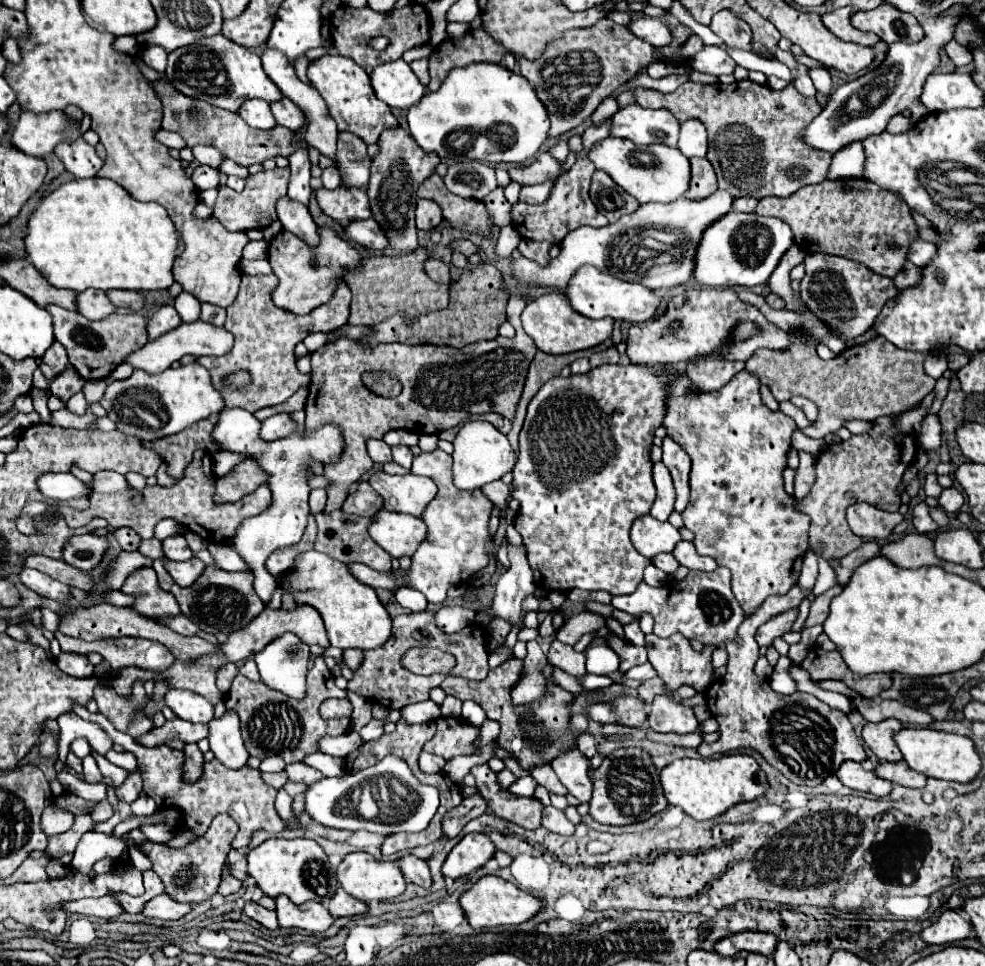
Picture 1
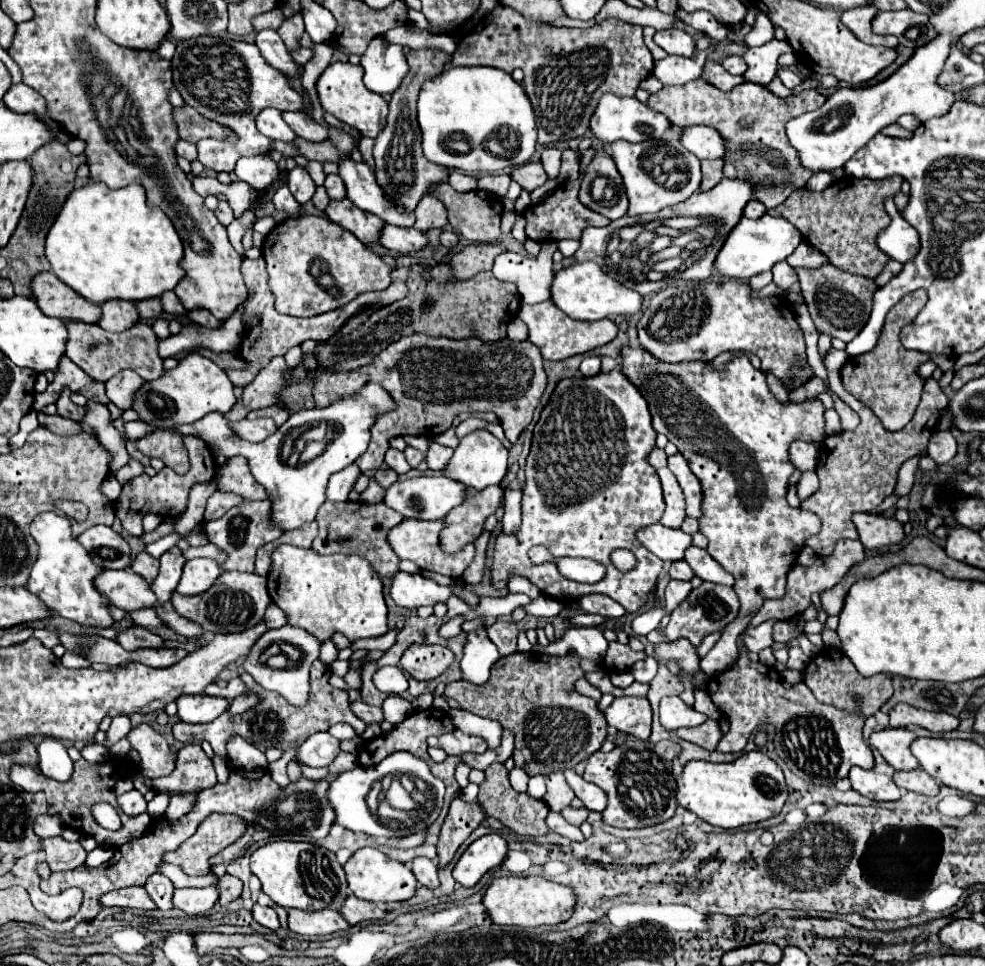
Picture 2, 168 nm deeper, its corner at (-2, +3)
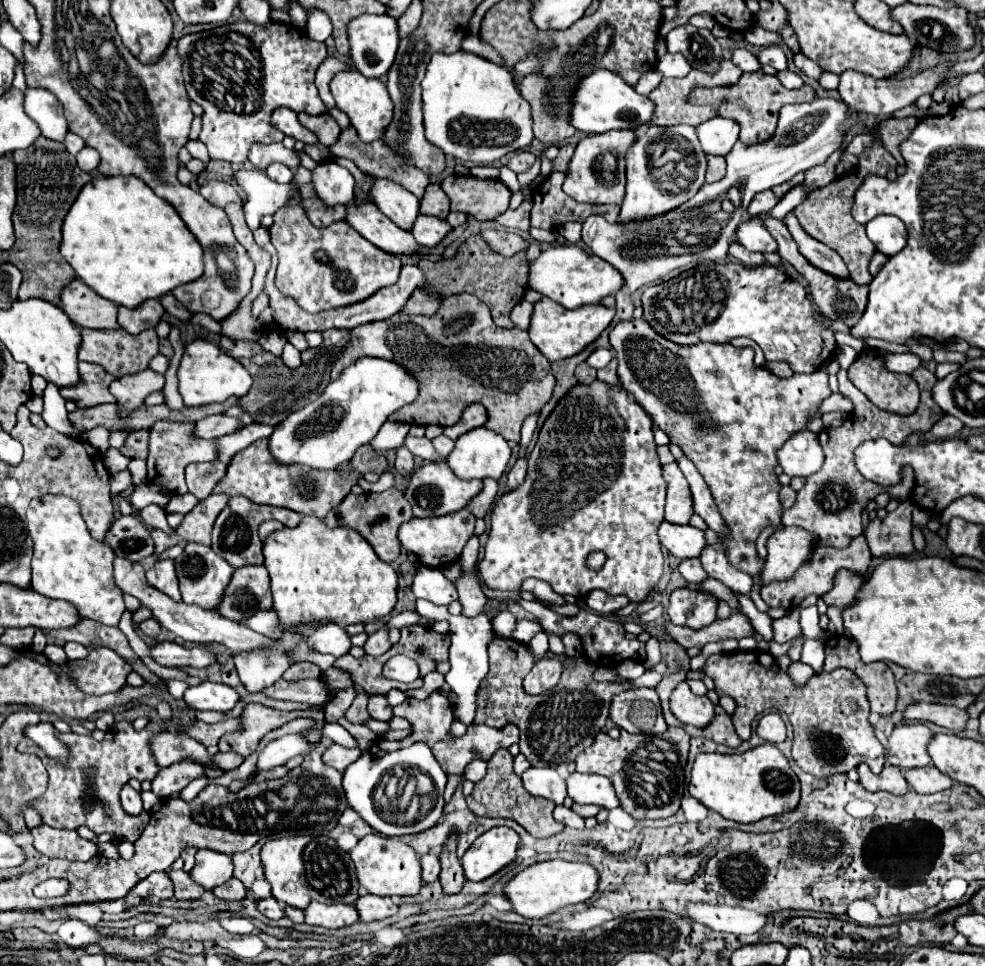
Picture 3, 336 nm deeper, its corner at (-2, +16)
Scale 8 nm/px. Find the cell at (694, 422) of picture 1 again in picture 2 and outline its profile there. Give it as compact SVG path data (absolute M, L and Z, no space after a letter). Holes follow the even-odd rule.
M624 347L624 349L622 349L622 373L628 373L628 379L640 389L640 393L642 393L644 399L648 401L648 407L650 407L650 413L652 413L652 425L654 425L654 429L656 429L658 433L664 433L664 435L668 437L668 441L672 441L672 443L678 447L678 451L680 451L680 453L684 455L684 459L688 461L692 473L694 473L694 475L698 477L698 481L702 483L702 495L704 495L704 497L702 497L702 515L700 515L700 521L698 521L698 523L700 523L700 533L704 533L706 539L708 539L706 551L708 551L708 553L734 577L734 581L736 581L734 591L736 591L736 595L738 595L738 599L740 599L740 613L738 613L738 617L746 617L746 615L758 611L766 599L780 599L780 597L784 597L784 593L786 593L786 575L788 575L788 571L796 565L798 555L800 555L800 551L802 551L802 547L804 547L804 541L820 531L820 517L816 517L816 513L808 513L808 511L804 511L804 509L800 509L800 507L794 509L794 507L790 507L790 505L786 503L788 481L790 481L790 477L792 477L792 473L794 473L792 463L788 461L788 447L790 447L790 443L796 441L796 439L804 439L804 441L822 441L822 439L826 437L826 433L824 433L824 407L822 407L822 403L820 403L818 399L810 399L810 401L800 403L800 405L790 403L790 401L778 403L778 401L772 397L772 393L770 393L770 389L768 389L768 385L766 385L766 373L764 373L762 369L756 369L756 367L748 361L746 355L736 357L736 359L730 361L724 369L716 371L716 369L710 369L710 367L708 367L706 363L702 363L702 361L664 363L664 361L654 359L654 357L652 357L650 353L646 353L642 347Z

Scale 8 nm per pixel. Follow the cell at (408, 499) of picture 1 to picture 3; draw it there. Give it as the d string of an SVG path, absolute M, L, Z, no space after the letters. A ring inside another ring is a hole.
M428 462L414 470L408 490L406 490L406 500L410 502L412 512L418 518L446 516L446 514L466 508L468 500L472 500L476 494L480 494L480 488L482 488L482 480L460 480L452 472L452 468L448 468L446 462Z

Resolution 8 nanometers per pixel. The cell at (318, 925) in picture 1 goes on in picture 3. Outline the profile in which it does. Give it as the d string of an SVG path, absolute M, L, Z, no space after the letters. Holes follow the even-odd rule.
M312 902L306 910L306 924L324 926L324 928L344 928L358 922L356 906L348 904L320 904Z

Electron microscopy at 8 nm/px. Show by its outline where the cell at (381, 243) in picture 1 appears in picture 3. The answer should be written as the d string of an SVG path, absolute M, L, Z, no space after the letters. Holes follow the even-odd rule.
M418 216L412 228L412 236L420 246L436 246L446 238L448 232L452 232L452 226L446 220L434 216Z

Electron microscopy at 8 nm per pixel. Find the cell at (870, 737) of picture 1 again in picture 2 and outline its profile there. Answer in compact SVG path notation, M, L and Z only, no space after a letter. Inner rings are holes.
M882 729L874 731L870 735L870 745L880 751L880 755L896 769L916 769L918 761L910 753L910 743L914 739L914 733L910 729Z

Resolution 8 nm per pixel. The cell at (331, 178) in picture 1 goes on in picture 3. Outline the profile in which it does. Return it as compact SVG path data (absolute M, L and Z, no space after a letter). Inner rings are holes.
M322 162L312 170L312 186L324 206L350 204L354 198L352 174L336 162Z

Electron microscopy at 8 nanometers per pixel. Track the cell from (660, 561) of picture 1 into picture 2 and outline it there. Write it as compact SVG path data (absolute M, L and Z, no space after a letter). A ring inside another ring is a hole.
M672 561L670 565L670 577L672 579L682 579L682 581L690 581L692 579L692 569L688 567L686 561Z

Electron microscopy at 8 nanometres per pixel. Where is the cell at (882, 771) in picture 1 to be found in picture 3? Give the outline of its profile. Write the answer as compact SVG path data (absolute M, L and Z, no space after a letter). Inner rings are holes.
M936 766L904 770L904 776L906 776L906 782L910 784L910 788L918 794L936 794L936 792L954 788L954 784L956 784L952 778L942 774Z

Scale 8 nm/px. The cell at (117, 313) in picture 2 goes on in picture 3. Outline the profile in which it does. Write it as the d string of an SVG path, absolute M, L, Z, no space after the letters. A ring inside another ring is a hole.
M146 300L136 310L122 306L118 310L118 324L130 334L140 334L140 332L144 332L144 328L156 328L158 322L162 320L164 312L166 310L160 306L158 300Z

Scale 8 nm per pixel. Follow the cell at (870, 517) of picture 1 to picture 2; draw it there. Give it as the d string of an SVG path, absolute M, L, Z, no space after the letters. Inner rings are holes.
M854 513L852 521L866 549L882 549L882 547L902 541L904 537L902 523L892 517L872 515L872 513Z

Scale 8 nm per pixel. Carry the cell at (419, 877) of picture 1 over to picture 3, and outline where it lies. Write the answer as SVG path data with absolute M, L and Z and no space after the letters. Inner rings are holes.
M426 854L426 856L420 858L420 862L422 862L422 880L426 884L436 882L438 874L440 874L440 860L436 856L432 856L432 854Z

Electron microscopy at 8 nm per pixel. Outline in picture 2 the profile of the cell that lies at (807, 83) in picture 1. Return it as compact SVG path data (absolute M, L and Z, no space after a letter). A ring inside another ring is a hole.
M778 69L778 77L782 79L782 83L784 83L788 89L792 89L792 87L796 87L796 85L802 83L802 77L800 77L798 73L794 73L792 69Z

